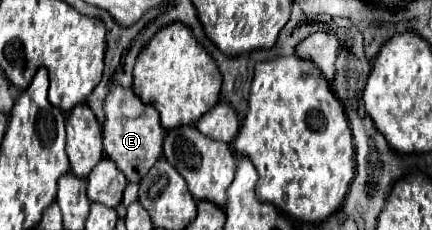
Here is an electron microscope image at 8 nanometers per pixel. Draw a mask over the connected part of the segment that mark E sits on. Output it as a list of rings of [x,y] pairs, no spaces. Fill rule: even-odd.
[[[115,87],[105,99],[105,125],[103,125],[103,149],[109,159],[125,173],[131,183],[139,183],[155,161],[163,155],[163,133],[159,113],[151,105],[143,105],[135,97],[133,89]]]

